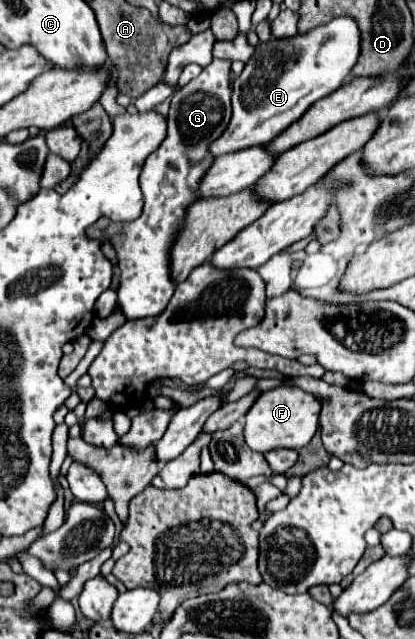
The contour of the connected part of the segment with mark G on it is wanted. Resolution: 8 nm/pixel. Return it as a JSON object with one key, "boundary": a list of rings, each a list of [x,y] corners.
{"boundary":[[[213,58],[203,72],[189,84],[181,86],[173,98],[167,116],[167,136],[161,146],[147,158],[141,170],[141,190],[145,198],[143,214],[129,224],[111,224],[107,234],[113,248],[117,250],[121,268],[119,308],[129,318],[159,316],[169,298],[173,296],[175,284],[169,278],[169,246],[183,220],[185,208],[197,196],[197,184],[201,174],[213,156],[207,152],[209,142],[219,138],[231,118],[231,84],[229,84],[231,62]]]}

